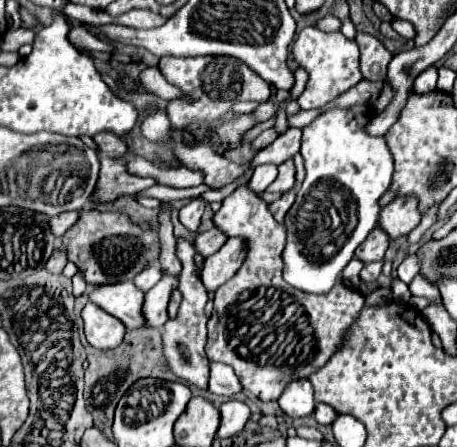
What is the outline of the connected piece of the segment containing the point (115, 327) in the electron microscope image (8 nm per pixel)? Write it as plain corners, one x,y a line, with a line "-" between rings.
86,303
86,307
82,309
82,319
84,335
92,347
114,349
122,343
126,327
116,317
110,317
96,303

